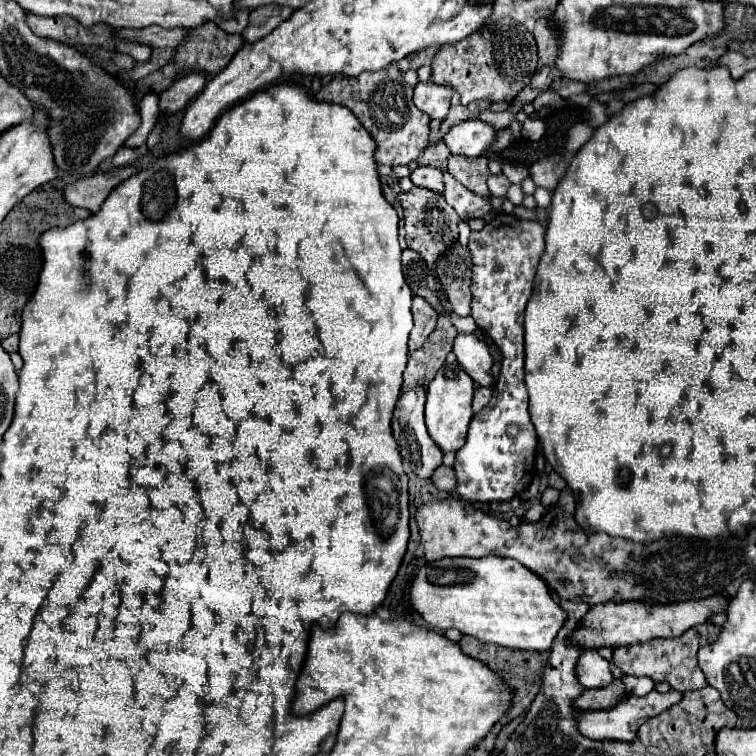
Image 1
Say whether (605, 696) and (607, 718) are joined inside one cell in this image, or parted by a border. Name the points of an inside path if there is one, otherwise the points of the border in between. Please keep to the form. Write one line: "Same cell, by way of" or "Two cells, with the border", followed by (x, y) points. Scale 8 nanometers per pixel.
Two cells, with the border (579, 710), (595, 711), (602, 709), (611, 709), (612, 707), (615, 707), (625, 697), (625, 695)

